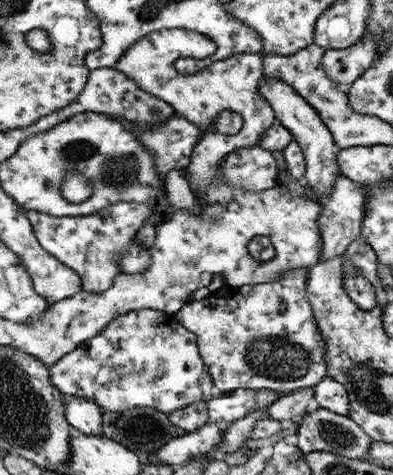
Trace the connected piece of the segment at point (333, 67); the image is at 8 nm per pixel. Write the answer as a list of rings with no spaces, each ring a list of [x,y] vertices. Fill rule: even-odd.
[[[368,28],[357,44],[341,50],[326,50],[323,66],[329,78],[341,87],[348,87],[367,70],[375,60],[376,42]]]

